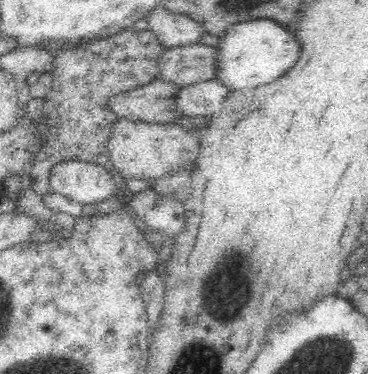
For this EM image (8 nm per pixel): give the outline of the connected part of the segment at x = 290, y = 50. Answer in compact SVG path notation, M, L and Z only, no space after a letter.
M270 19L235 23L224 30L215 46L213 79L230 91L254 89L284 75L297 60L299 43L282 25Z

